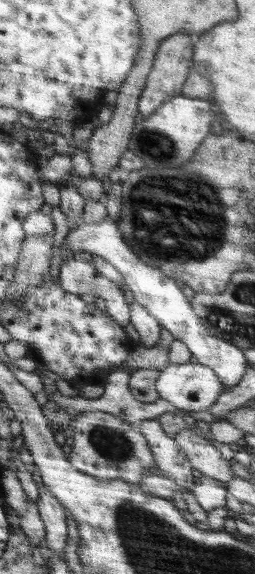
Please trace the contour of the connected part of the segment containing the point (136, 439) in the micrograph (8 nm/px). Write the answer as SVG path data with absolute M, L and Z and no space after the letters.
M101 411L81 413L70 425L73 431L70 460L83 473L91 474L99 481L119 479L140 486L142 477L147 475L148 471L158 470L152 451L145 437L137 431L136 425L131 425L128 421L123 421L119 417Z

